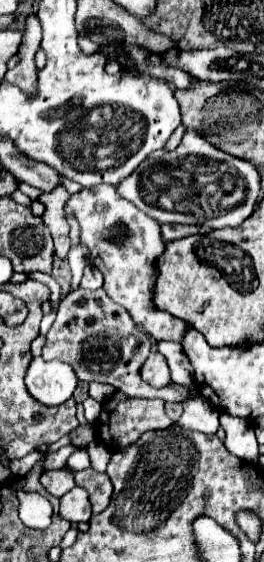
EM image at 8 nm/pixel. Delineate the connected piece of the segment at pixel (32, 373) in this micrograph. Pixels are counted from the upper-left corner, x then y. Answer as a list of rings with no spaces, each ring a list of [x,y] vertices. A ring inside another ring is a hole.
[[[32,358],[26,372],[26,388],[34,400],[44,406],[60,406],[76,390],[78,378],[66,362]]]

